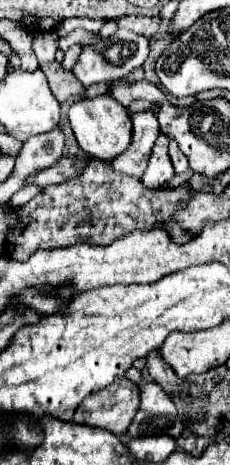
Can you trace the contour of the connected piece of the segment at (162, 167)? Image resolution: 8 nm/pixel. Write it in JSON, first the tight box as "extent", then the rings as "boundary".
{"extent":[141,135,175,189],"boundary":[[[159,135],[157,143],[153,147],[151,159],[149,159],[149,167],[141,179],[145,183],[145,187],[151,187],[151,189],[163,187],[175,175],[171,159],[167,155],[167,145],[169,145],[169,139],[165,135]]]}

